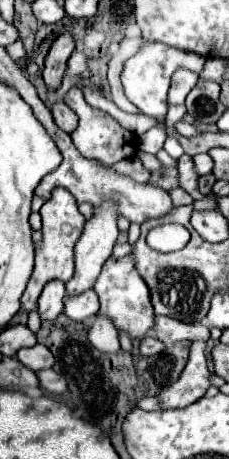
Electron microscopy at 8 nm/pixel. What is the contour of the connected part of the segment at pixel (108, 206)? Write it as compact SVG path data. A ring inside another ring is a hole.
M105 202L101 206L95 208L95 216L91 220L87 220L85 224L85 230L75 246L75 274L73 278L65 284L67 288L67 296L77 296L77 294L83 294L85 290L91 290L99 272L101 272L101 266L103 262L111 256L111 250L115 246L115 240L117 240L117 206L113 202Z

